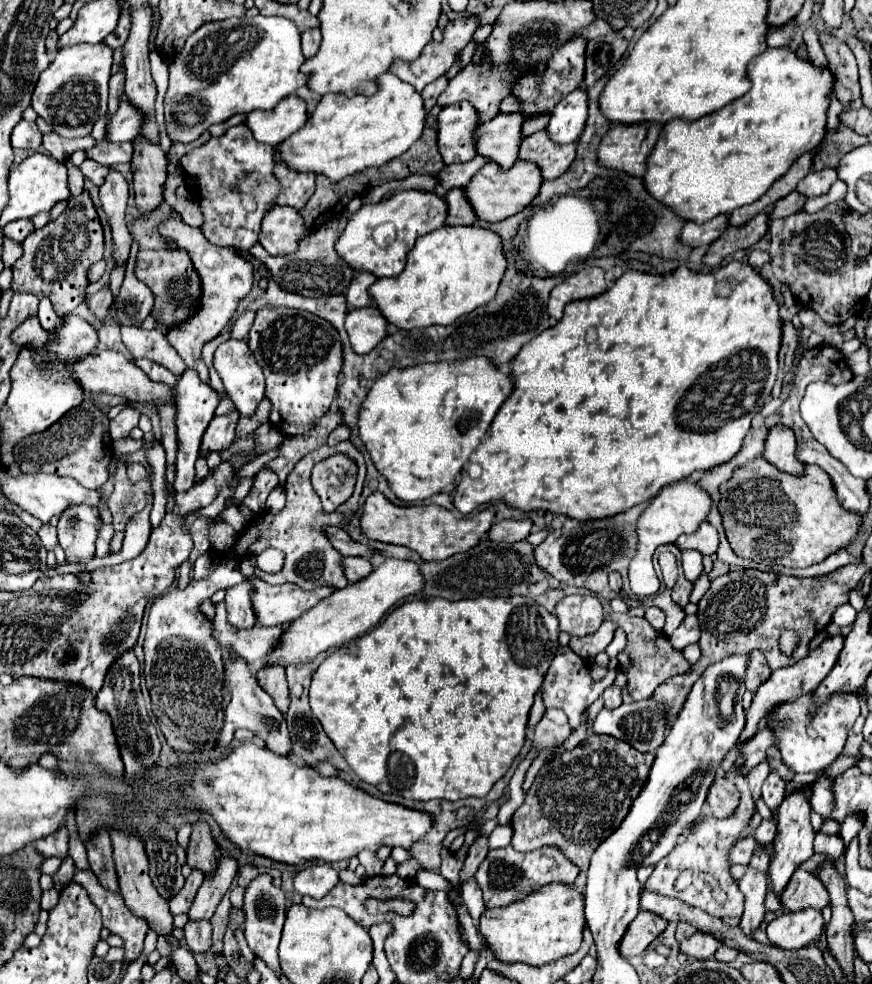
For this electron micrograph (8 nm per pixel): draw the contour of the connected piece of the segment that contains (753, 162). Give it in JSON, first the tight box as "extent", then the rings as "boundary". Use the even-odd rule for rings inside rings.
{"extent":[642,48,834,224],"boundary":[[[768,48],[748,62],[748,78],[752,88],[720,112],[696,122],[672,120],[664,124],[652,154],[646,160],[646,172],[642,176],[644,188],[652,198],[686,222],[704,224],[718,214],[730,214],[740,206],[756,202],[774,180],[784,176],[798,156],[816,148],[826,136],[828,92],[834,90],[834,76],[828,68],[814,68],[810,62],[800,60],[792,50]]]}

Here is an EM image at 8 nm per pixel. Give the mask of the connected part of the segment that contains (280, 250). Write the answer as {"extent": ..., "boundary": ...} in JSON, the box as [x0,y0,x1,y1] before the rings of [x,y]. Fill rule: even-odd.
{"extent":[260,206,308,256],"boundary":[[[274,206],[262,220],[260,244],[270,256],[290,254],[298,248],[298,240],[308,236],[300,214],[294,208]]]}

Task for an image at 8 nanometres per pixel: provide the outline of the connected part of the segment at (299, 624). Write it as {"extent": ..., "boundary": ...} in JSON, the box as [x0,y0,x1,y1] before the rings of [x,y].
{"extent":[264,558,422,668],"boundary":[[[388,558],[384,564],[372,570],[364,580],[348,584],[344,590],[334,590],[328,598],[320,600],[320,604],[316,604],[304,616],[290,622],[280,634],[280,640],[276,642],[274,650],[266,656],[264,664],[284,666],[284,668],[290,664],[306,664],[312,662],[320,652],[350,642],[352,638],[364,634],[370,626],[378,624],[378,620],[386,614],[386,610],[392,604],[396,604],[400,598],[420,592],[422,588],[420,578],[422,576],[414,562]]]}

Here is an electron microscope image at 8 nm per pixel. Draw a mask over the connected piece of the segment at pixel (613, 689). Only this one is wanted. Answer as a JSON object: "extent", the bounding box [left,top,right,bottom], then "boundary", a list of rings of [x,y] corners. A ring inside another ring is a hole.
{"extent":[602,684,622,708],"boundary":[[[616,684],[606,688],[602,696],[604,696],[604,708],[616,708],[622,704],[622,690]]]}

